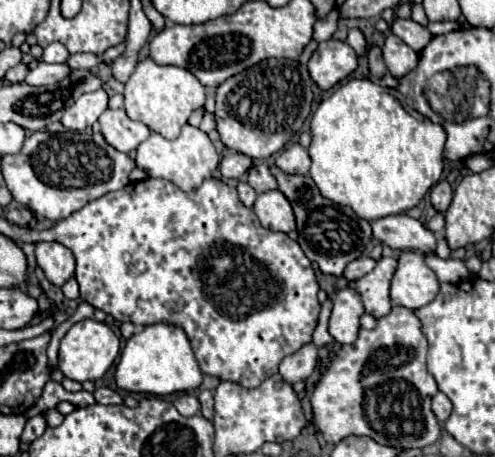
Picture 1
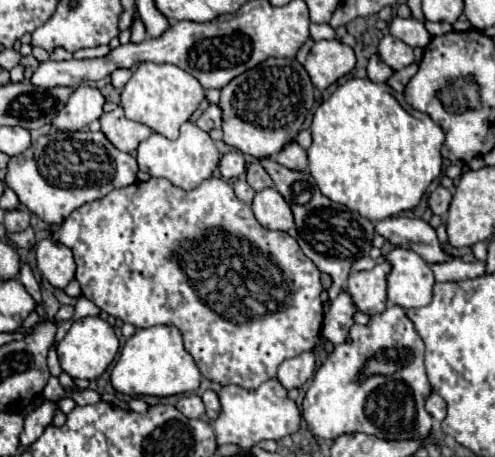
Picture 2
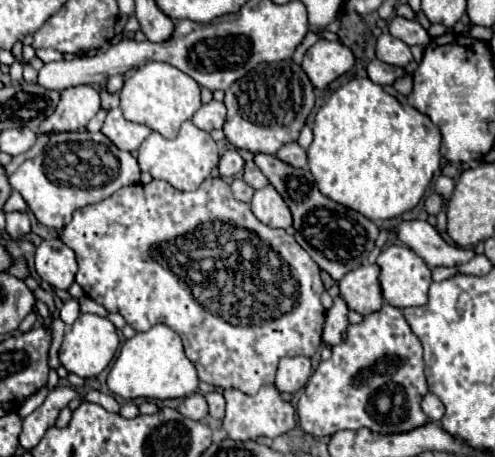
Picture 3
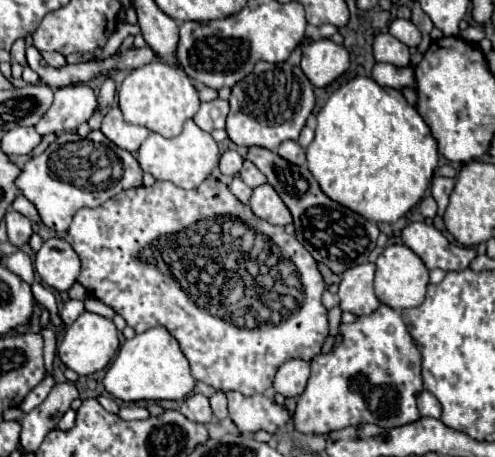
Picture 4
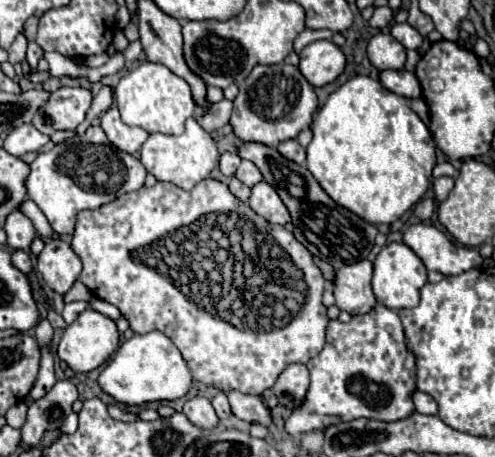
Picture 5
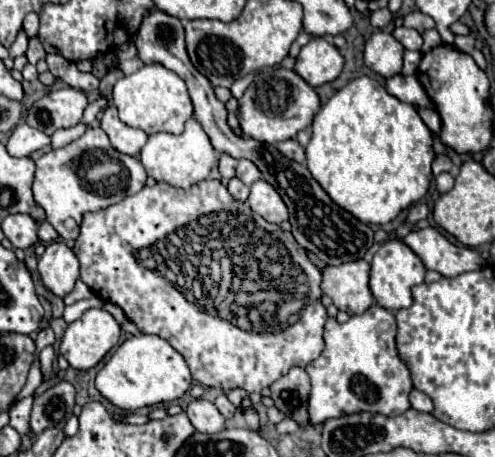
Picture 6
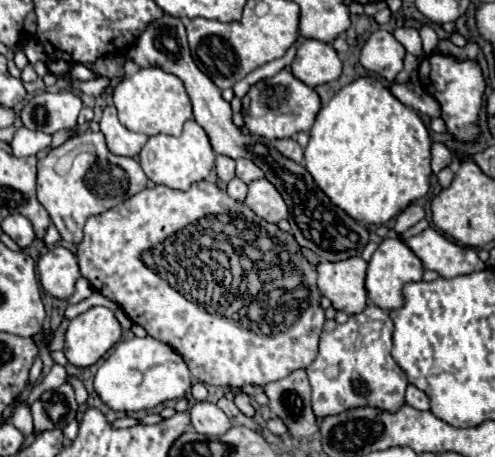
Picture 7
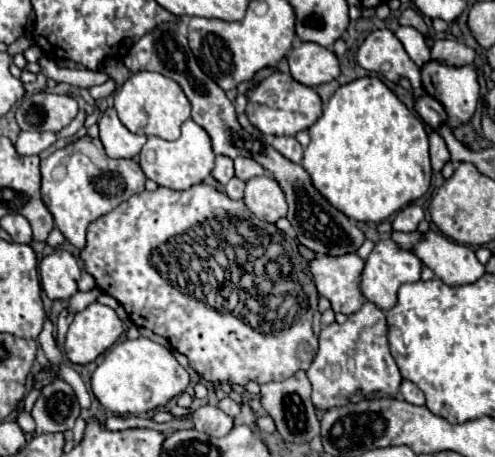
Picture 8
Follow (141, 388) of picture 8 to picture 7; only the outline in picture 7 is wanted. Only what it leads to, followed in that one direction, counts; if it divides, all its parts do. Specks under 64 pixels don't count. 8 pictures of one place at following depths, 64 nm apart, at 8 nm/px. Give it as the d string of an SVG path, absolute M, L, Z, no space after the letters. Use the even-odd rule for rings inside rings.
M132 338L122 340L114 352L102 362L94 376L94 390L100 396L100 400L116 410L116 412L138 412L138 410L152 410L166 400L178 400L182 398L192 386L190 370L184 364L184 360L174 354L174 350L152 338Z

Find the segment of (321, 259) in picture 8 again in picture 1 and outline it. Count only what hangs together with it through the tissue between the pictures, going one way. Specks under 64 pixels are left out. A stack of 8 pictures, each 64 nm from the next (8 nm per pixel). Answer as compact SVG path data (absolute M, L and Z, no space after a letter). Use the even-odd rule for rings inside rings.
M380 258L378 266L356 280L356 292L362 298L366 314L380 318L392 310L390 280L396 270L396 258Z

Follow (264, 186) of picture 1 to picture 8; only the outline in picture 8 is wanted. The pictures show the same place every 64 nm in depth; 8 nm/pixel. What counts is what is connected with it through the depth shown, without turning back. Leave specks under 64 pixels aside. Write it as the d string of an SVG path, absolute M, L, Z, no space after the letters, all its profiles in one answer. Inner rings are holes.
M238 156L234 158L234 170L236 170L236 178L240 180L250 180L252 176L262 176L266 174L266 170L252 158L244 158L244 156Z

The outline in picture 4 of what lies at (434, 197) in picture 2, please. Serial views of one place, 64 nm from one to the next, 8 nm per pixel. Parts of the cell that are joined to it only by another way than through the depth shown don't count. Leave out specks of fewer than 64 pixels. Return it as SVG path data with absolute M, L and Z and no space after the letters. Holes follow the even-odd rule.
M426 196L422 202L420 202L420 214L424 216L424 218L434 218L436 216L436 200L432 198L432 196Z

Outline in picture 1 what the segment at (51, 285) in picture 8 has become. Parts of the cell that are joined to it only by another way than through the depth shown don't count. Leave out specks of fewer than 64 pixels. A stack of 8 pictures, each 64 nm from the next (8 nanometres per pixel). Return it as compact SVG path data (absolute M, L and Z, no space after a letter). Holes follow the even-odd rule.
M38 242L36 262L54 286L64 286L74 276L74 256L60 242Z

